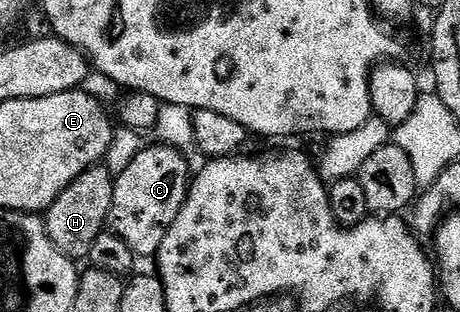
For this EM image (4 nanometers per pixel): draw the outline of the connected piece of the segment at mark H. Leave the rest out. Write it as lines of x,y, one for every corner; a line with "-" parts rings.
105,165
89,167
79,178
71,181
71,185
67,185
67,189
63,189
49,210
44,212
45,228
51,241
68,259
88,260
91,245
95,245
95,237
106,230
113,204
114,178
114,172
109,172

